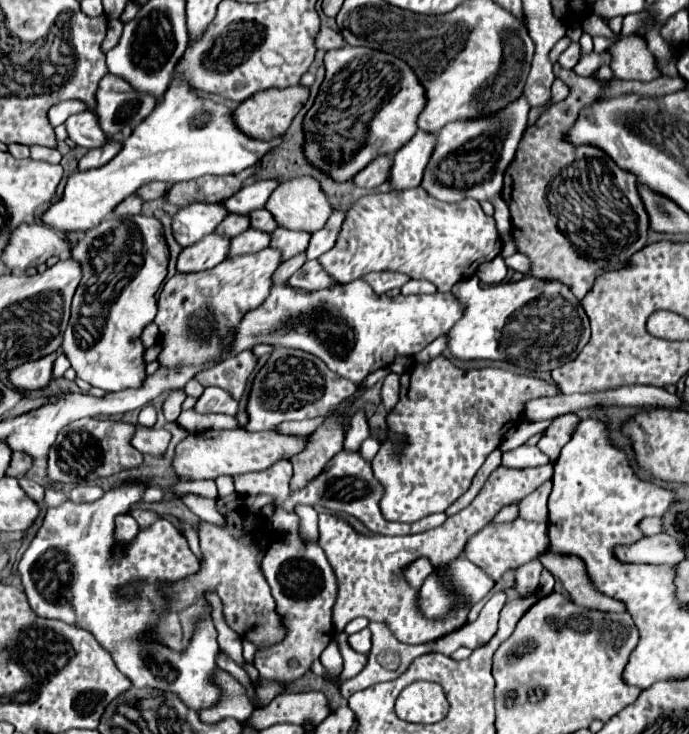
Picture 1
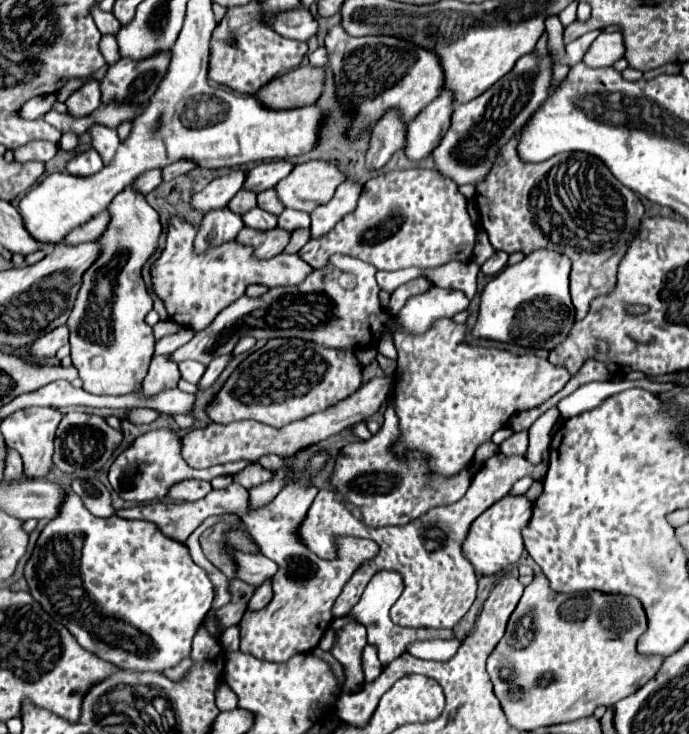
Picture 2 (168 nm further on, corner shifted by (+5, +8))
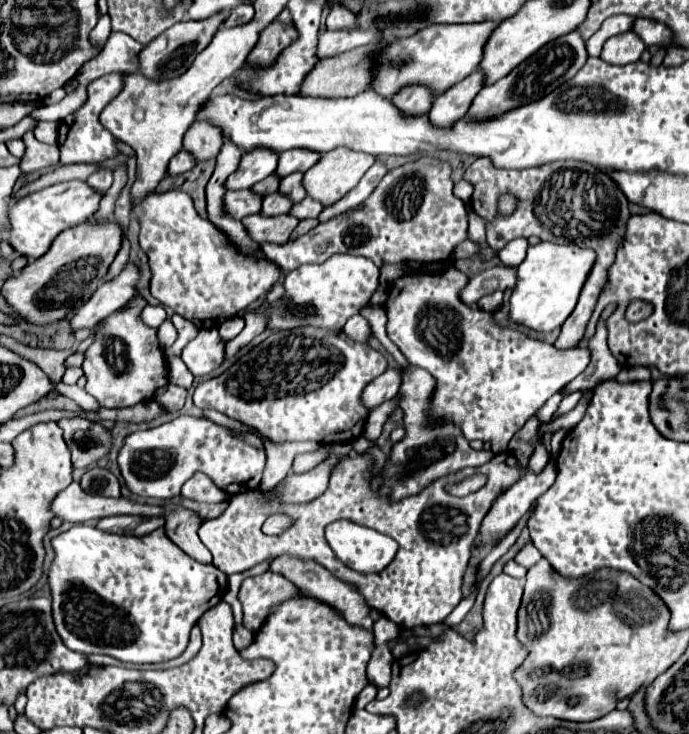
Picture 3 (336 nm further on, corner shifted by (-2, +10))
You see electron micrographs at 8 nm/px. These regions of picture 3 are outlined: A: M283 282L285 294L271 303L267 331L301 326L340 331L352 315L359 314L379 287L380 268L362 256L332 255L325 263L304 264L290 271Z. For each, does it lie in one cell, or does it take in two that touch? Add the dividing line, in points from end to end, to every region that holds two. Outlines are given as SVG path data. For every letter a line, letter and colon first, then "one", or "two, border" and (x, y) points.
A: one

